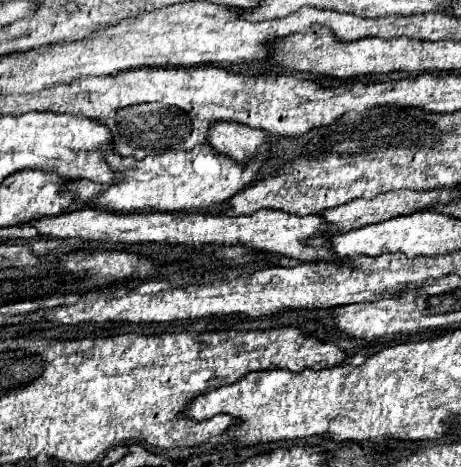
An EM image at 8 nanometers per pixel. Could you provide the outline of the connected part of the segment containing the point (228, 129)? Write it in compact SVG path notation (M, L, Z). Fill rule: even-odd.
M214 121L208 131L208 143L240 163L250 161L264 141L268 141L268 135L262 129L252 129L234 121Z

